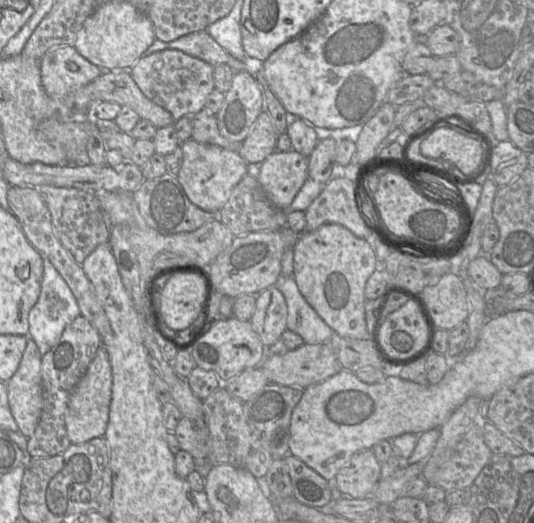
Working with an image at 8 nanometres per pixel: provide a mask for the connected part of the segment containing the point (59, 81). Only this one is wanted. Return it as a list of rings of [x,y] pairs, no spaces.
[[[60,45],[42,57],[40,74],[46,94],[63,98],[106,73],[80,55],[74,46]]]

